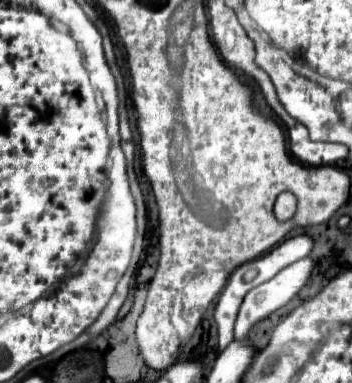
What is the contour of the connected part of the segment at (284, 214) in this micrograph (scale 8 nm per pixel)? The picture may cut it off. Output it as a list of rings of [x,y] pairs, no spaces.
[[[283,192],[275,202],[275,216],[279,220],[289,220],[295,212],[295,196],[289,192]]]

